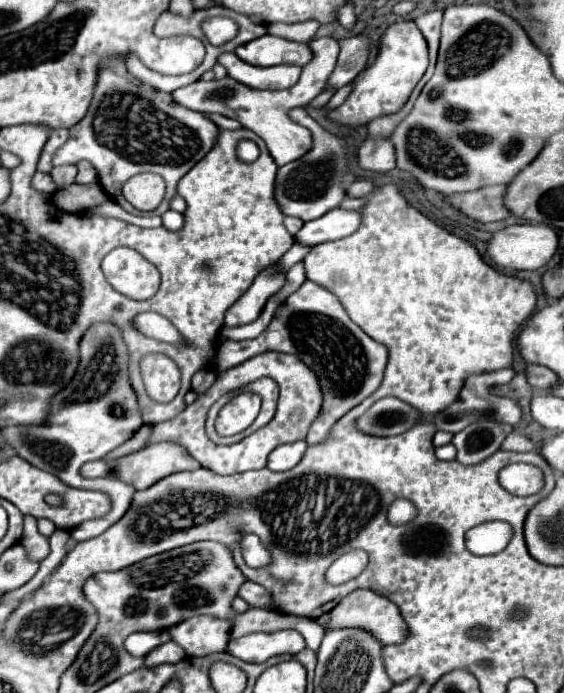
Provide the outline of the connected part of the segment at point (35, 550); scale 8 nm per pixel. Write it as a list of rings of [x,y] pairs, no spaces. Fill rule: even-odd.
[[[24,516],[24,534],[22,534],[20,544],[24,544],[26,554],[32,562],[42,562],[50,554],[48,538],[38,532],[34,516]]]

